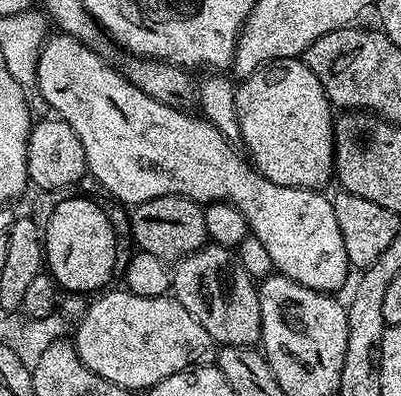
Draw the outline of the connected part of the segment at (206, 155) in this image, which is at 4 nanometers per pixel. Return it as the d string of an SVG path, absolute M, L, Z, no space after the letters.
M54 33L46 37L41 49L37 80L39 92L45 97L50 111L61 121L71 124L75 136L79 136L88 173L101 181L107 193L126 202L129 208L172 194L202 204L230 202L239 208L239 212L243 212L250 235L267 248L267 256L271 256L276 273L312 290L337 292L345 277L351 273L351 267L347 260L347 248L343 248L343 235L339 233L339 224L335 221L335 208L328 197L324 198L317 190L304 190L267 180L244 157L241 159L233 151L236 149L221 135L219 128L196 113L159 104L159 100L141 91L124 73L112 70L97 53L96 49L84 46L69 34Z

